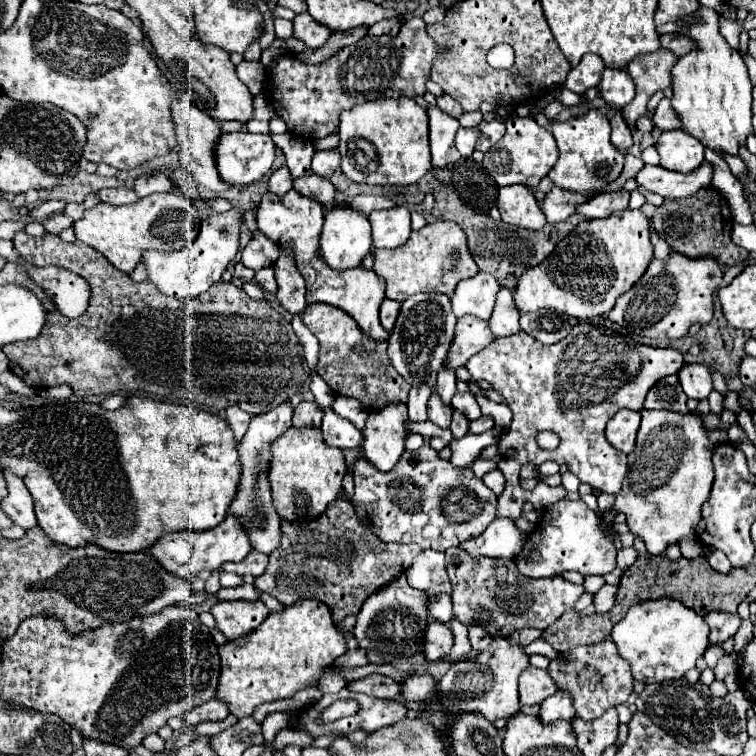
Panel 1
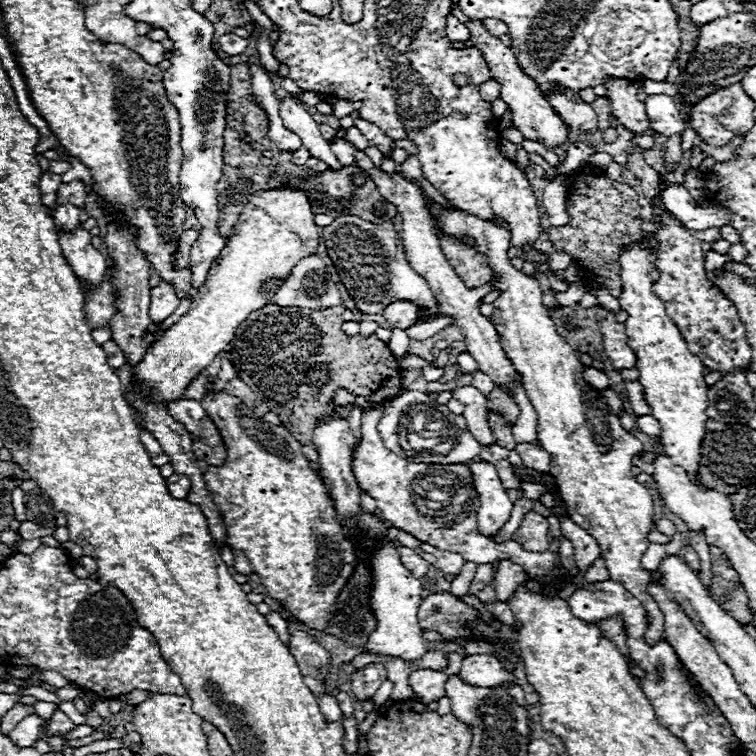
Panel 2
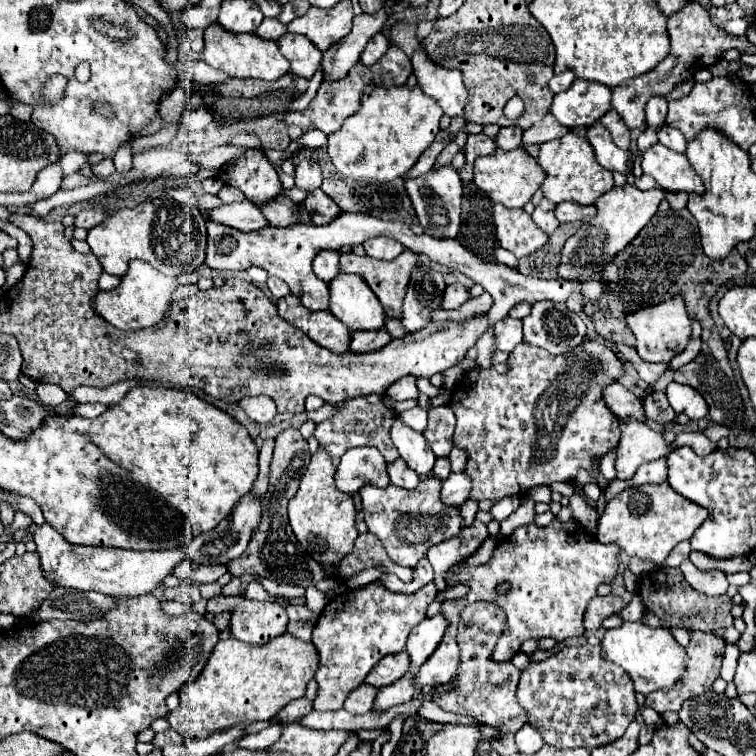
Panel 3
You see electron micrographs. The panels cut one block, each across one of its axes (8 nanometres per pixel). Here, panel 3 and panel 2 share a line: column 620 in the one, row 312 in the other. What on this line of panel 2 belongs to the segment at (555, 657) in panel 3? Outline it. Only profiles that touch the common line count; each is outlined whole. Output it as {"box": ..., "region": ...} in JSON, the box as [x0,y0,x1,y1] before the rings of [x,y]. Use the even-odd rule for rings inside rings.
{"box":[654,212,750,372],"region":[[[666,212],[668,226],[656,224],[658,250],[658,272],[660,278],[654,284],[654,292],[664,300],[668,316],[678,324],[688,348],[702,358],[702,364],[710,370],[728,372],[732,368],[744,368],[750,362],[750,346],[744,340],[744,324],[740,322],[736,308],[724,294],[706,280],[702,242],[686,232],[678,220]]]}

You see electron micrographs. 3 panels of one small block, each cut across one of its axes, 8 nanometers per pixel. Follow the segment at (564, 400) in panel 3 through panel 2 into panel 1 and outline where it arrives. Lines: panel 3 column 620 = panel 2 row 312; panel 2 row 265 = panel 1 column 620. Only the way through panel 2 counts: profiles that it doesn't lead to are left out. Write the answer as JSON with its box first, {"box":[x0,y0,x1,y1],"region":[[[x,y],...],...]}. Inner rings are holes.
{"box":[466,322,684,494],"region":[[[580,322],[572,328],[572,332],[556,342],[556,344],[540,344],[526,332],[518,332],[506,338],[496,338],[494,344],[488,344],[486,350],[472,356],[466,364],[466,370],[474,380],[490,382],[506,400],[512,410],[512,424],[506,434],[500,438],[498,446],[504,458],[514,458],[520,464],[532,462],[542,464],[544,460],[556,460],[558,464],[568,464],[568,470],[580,478],[580,482],[590,484],[592,488],[608,494],[616,494],[622,488],[622,480],[626,476],[626,454],[618,452],[604,436],[606,422],[622,408],[642,410],[646,392],[664,376],[678,374],[684,366],[684,354],[676,348],[654,348],[646,344],[628,342],[622,344],[622,334],[602,326],[602,324],[586,324]],[[566,354],[616,354],[610,358],[600,358],[596,362],[572,362],[566,360]],[[544,430],[556,432],[560,436],[560,446],[556,450],[544,450],[538,446],[536,436]]]}

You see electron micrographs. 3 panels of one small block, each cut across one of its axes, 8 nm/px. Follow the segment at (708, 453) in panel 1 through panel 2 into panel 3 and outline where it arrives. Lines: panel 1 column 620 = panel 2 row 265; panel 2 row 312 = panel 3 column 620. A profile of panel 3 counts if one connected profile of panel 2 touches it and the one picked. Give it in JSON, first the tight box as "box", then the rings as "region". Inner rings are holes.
{"box":[598,482,706,564],"region":[[[666,482],[630,486],[606,504],[604,514],[598,520],[598,540],[604,544],[618,544],[628,556],[640,556],[660,564],[678,542],[692,538],[706,516],[706,508],[678,496]]]}

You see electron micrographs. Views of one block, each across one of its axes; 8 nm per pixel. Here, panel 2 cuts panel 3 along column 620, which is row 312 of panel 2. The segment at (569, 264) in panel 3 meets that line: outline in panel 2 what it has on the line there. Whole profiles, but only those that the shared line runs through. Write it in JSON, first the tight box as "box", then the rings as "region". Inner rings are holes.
{"box":[134,186,320,406],"region":[[[278,186],[274,190],[256,192],[238,216],[224,250],[212,262],[208,280],[198,288],[190,310],[160,334],[134,368],[136,380],[150,384],[150,398],[164,406],[172,400],[180,400],[188,384],[230,344],[236,328],[248,314],[270,304],[280,280],[292,272],[298,260],[314,254],[320,242],[312,204],[304,190]]]}

